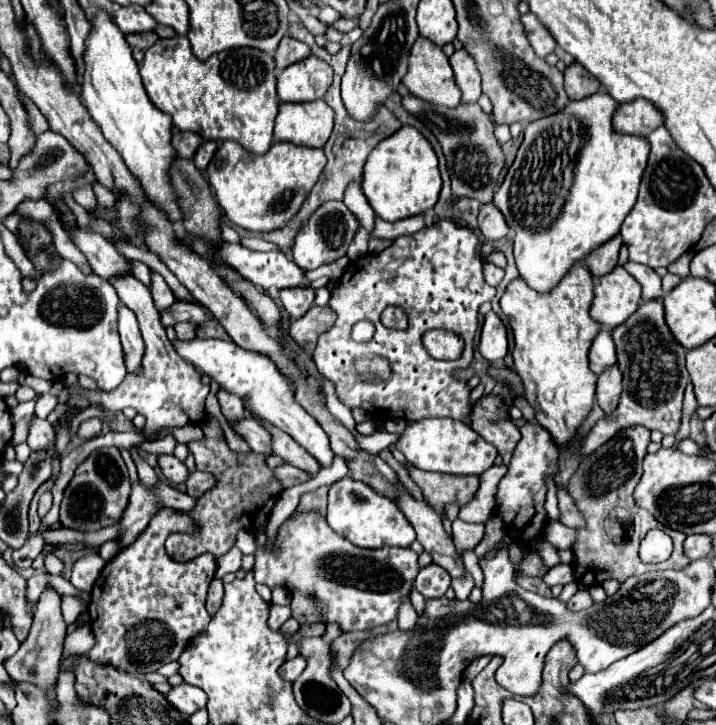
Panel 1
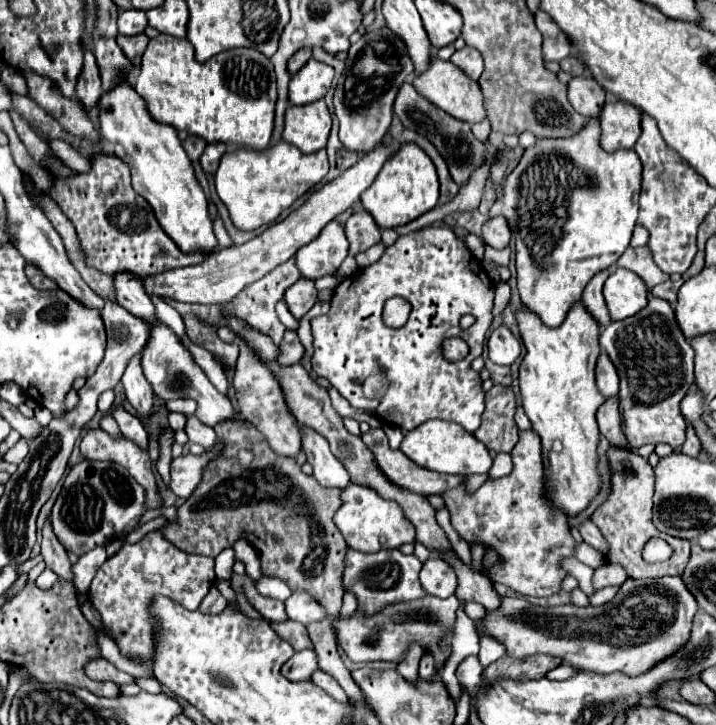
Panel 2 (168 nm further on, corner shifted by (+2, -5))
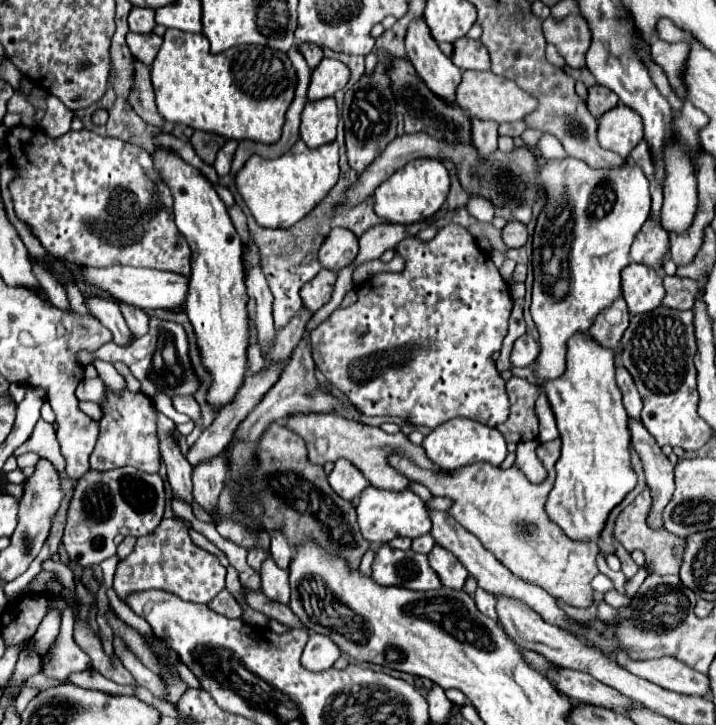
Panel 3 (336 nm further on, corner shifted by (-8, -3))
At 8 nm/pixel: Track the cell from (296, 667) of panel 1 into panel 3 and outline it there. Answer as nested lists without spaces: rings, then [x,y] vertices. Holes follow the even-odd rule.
[[[309,634],[309,642],[301,654],[301,666],[309,672],[323,672],[333,666],[333,662],[341,656],[341,650],[327,640],[327,636]]]

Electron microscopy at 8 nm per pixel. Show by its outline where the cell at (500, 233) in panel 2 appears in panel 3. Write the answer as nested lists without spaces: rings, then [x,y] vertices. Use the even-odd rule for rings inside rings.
[[[513,220],[513,222],[507,222],[507,224],[505,224],[505,228],[501,230],[501,238],[503,238],[503,242],[505,242],[509,248],[519,248],[519,246],[523,246],[523,244],[527,242],[529,234],[527,234],[525,224]]]

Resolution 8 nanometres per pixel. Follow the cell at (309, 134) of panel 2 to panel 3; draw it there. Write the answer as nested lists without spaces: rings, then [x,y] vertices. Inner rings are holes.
[[[323,98],[307,102],[301,114],[301,140],[309,148],[319,148],[323,144],[335,142],[339,112],[335,98]]]

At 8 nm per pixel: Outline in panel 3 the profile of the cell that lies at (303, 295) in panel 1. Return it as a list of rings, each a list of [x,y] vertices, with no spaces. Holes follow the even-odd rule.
[[[321,270],[313,280],[309,280],[303,288],[301,288],[301,300],[303,300],[303,306],[309,310],[309,312],[317,312],[321,306],[325,306],[329,300],[331,300],[331,292],[333,292],[333,286],[335,286],[335,280],[337,280],[337,274],[331,272],[331,270]]]

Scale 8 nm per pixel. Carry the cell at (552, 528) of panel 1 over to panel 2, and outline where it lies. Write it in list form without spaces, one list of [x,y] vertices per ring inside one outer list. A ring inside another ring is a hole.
[[[577,544],[577,550],[575,550],[575,558],[579,560],[579,562],[583,562],[583,564],[587,564],[587,566],[591,566],[591,568],[599,568],[599,566],[603,566],[607,560],[603,558],[603,554],[601,552],[597,552],[595,548],[591,548],[589,544]]]

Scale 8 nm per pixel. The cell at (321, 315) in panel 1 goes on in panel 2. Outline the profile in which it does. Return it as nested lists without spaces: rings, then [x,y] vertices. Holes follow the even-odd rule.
[[[287,330],[281,344],[279,344],[279,356],[277,356],[277,362],[281,364],[287,364],[287,366],[293,366],[301,360],[303,356],[303,346],[297,338],[297,332],[295,330]]]

